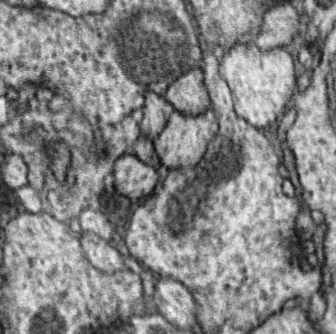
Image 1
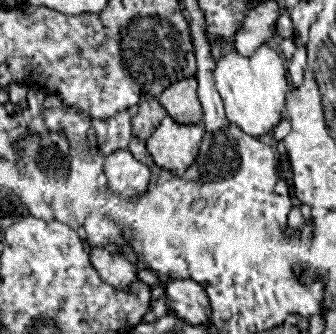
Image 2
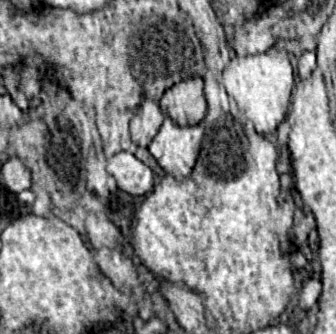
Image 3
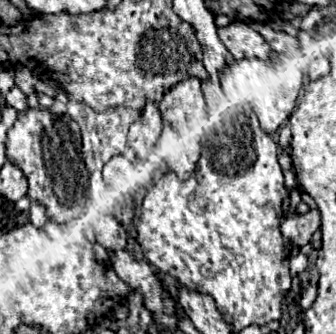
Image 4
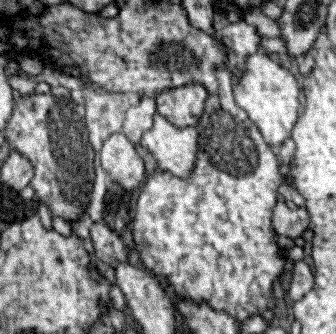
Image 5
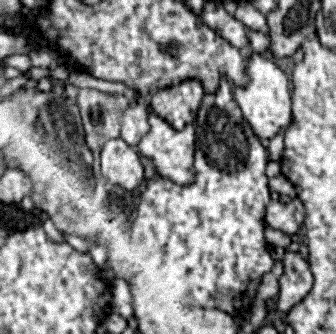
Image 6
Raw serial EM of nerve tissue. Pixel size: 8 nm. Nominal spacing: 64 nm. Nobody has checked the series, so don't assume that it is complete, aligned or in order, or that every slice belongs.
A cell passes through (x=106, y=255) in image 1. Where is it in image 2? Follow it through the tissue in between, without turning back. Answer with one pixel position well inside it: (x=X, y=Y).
(x=115, y=269)

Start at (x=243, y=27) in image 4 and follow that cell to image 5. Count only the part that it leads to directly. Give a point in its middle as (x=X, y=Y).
(x=243, y=39)

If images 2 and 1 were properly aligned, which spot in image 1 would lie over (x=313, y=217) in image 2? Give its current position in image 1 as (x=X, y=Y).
(x=323, y=218)

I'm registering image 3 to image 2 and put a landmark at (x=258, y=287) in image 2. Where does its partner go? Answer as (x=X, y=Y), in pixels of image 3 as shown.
(x=252, y=287)

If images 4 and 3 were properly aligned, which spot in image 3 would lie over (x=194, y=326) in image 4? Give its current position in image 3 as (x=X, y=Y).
(x=184, y=327)

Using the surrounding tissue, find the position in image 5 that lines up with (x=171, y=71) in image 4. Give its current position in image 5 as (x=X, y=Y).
(x=174, y=73)

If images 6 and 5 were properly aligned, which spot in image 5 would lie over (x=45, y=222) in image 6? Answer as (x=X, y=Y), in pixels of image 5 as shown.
(x=41, y=214)

